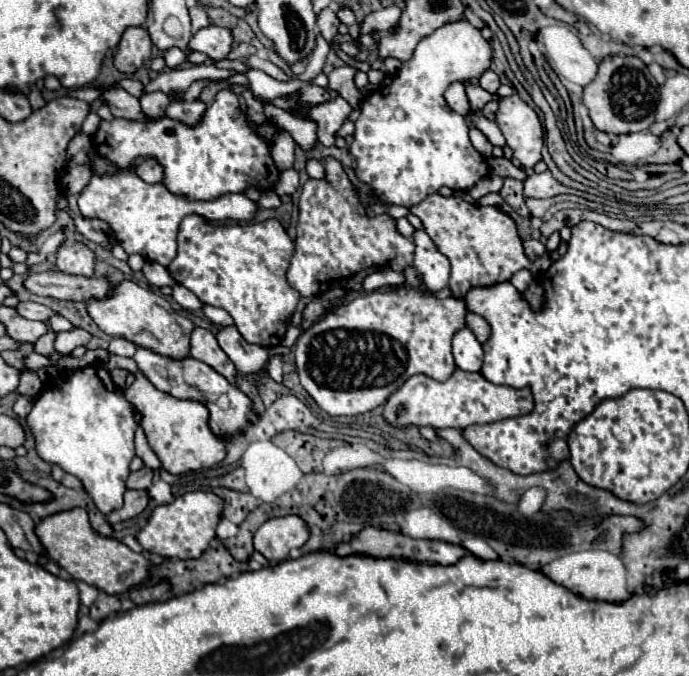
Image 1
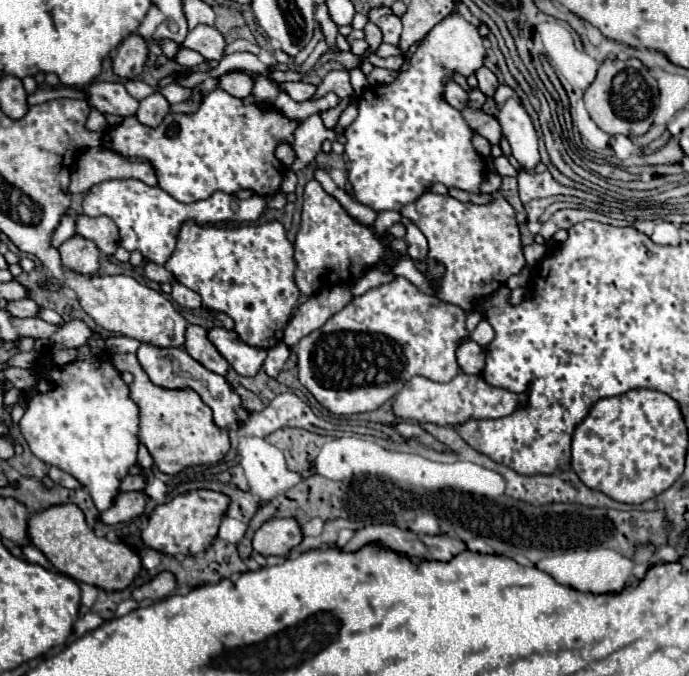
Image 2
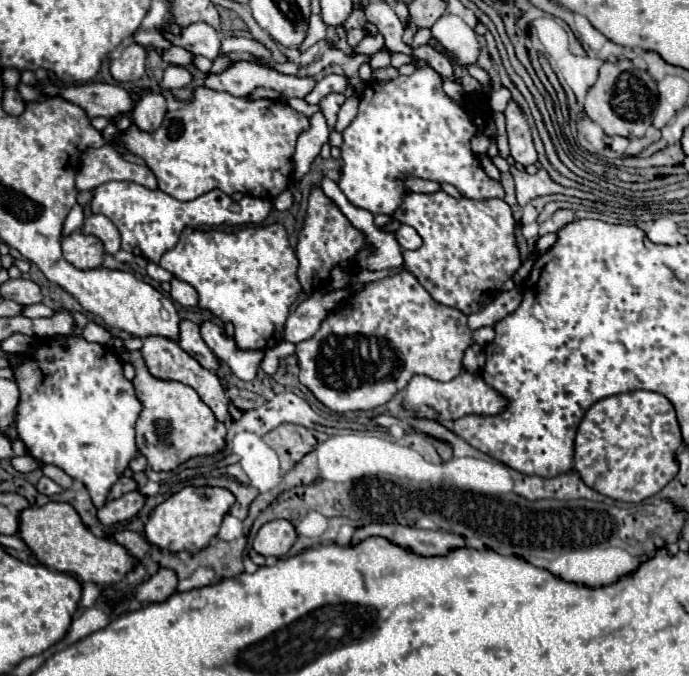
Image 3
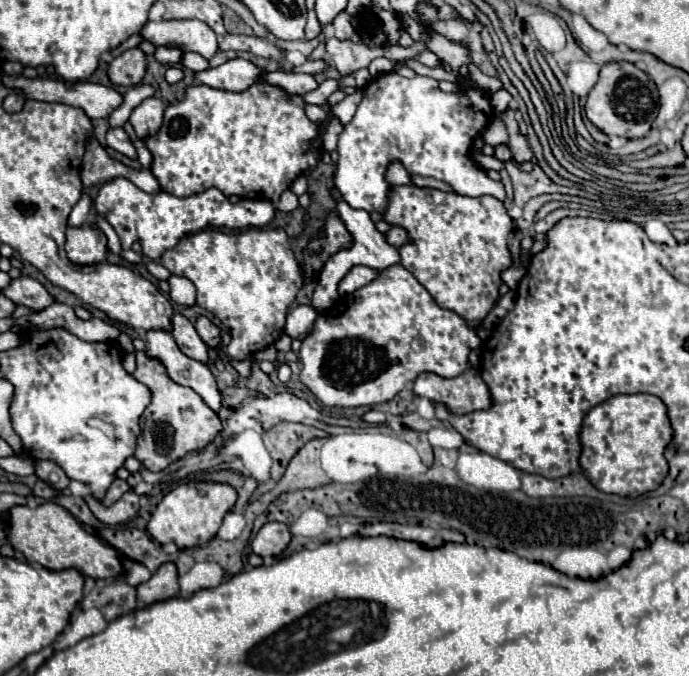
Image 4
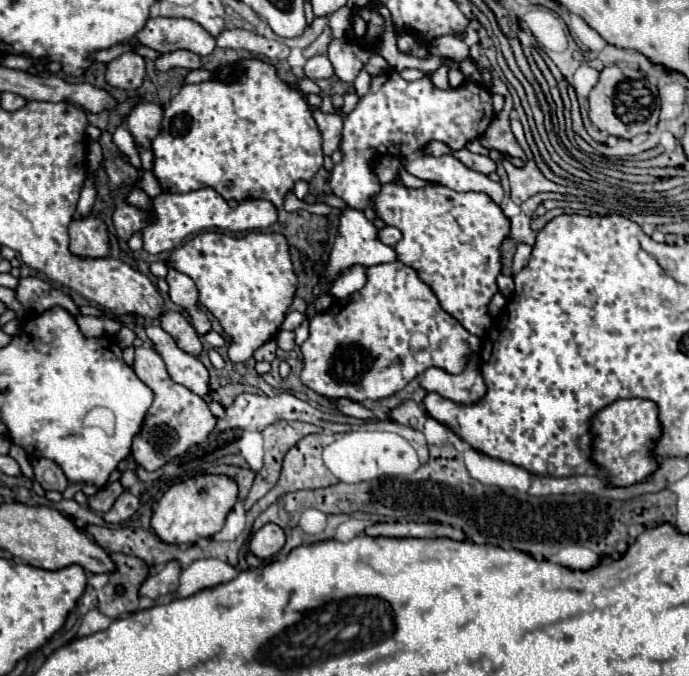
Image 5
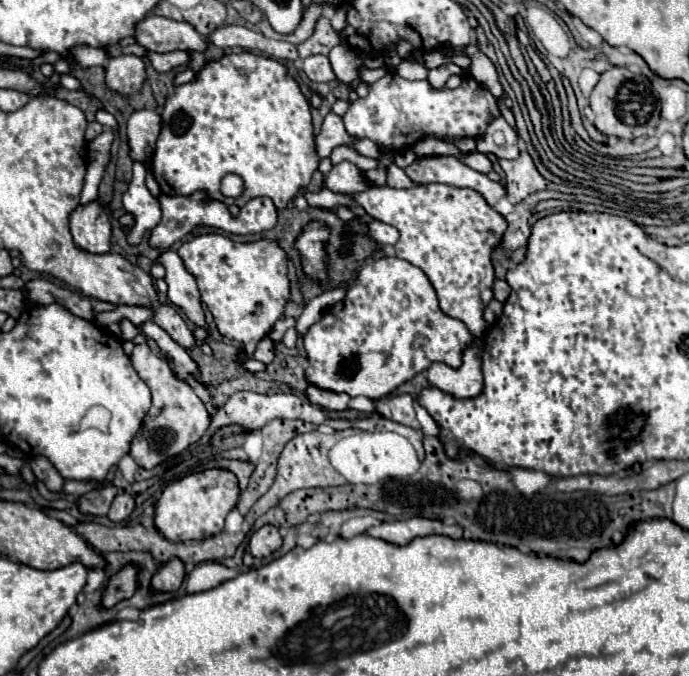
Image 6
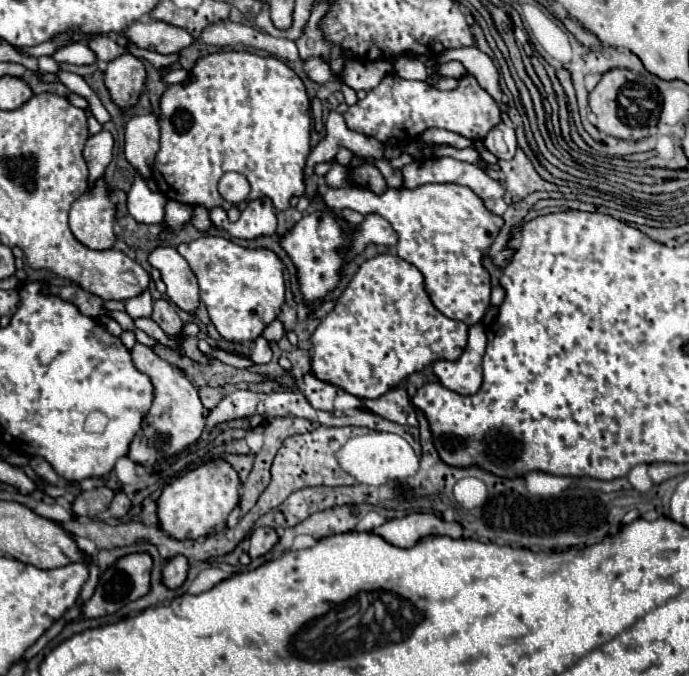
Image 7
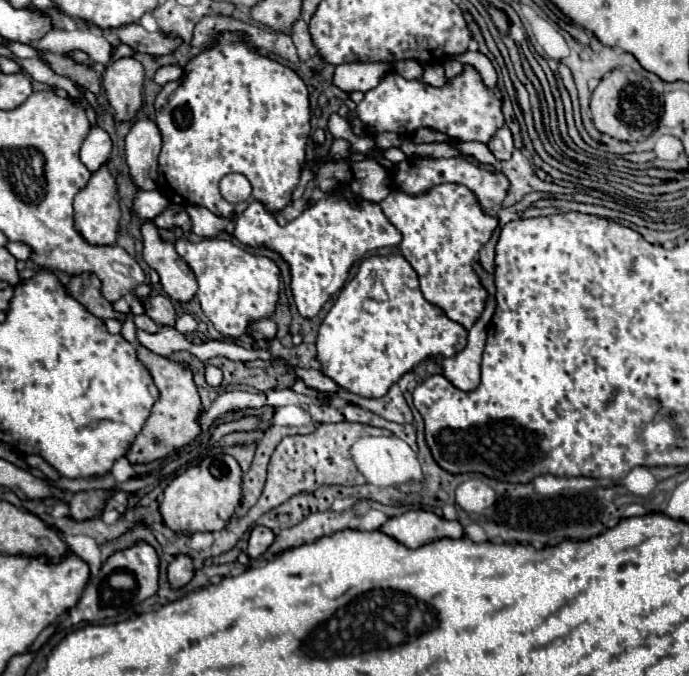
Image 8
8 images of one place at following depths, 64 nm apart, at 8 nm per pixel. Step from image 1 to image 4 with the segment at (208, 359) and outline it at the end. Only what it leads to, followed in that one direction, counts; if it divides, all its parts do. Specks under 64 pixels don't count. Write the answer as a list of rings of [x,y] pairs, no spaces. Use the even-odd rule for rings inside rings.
[[[176,314],[176,316],[172,318],[172,326],[174,326],[174,328],[172,328],[170,334],[174,336],[174,340],[176,340],[176,344],[180,346],[180,350],[182,350],[186,356],[190,356],[190,358],[194,358],[194,360],[206,364],[206,362],[208,362],[208,356],[210,356],[210,350],[208,350],[208,346],[202,342],[202,338],[198,336],[194,324],[192,324],[188,318],[184,318],[182,314]]]

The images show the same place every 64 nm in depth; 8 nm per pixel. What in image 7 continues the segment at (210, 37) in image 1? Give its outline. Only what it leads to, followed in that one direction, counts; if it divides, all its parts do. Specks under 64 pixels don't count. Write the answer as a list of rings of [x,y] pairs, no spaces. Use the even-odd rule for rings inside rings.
[[[148,20],[146,24],[144,22],[134,22],[128,30],[124,30],[124,36],[130,38],[132,44],[136,44],[138,48],[146,48],[146,50],[154,50],[158,54],[174,54],[174,52],[180,52],[182,48],[190,46],[194,42],[192,34],[180,26],[172,26],[168,22],[162,22],[162,20]]]

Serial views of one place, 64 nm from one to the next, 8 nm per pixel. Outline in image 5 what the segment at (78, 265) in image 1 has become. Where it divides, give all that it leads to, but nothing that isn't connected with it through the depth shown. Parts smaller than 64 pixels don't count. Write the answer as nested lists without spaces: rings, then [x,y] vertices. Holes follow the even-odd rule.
[[[98,216],[84,220],[72,220],[70,228],[70,252],[80,258],[106,258],[110,254],[108,228]]]

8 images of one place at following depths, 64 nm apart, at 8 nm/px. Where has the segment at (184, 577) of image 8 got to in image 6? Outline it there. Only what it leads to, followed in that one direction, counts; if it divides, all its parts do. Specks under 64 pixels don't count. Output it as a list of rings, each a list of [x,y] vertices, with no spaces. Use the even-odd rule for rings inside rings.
[[[172,558],[168,566],[162,566],[150,580],[150,588],[154,592],[176,592],[184,580],[184,564],[178,558]]]

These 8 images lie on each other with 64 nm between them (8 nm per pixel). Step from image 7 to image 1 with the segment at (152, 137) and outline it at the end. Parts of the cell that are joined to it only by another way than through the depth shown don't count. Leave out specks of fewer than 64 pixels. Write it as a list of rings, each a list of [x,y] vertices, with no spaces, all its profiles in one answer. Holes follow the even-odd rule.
[[[150,92],[140,98],[140,104],[148,118],[158,120],[164,116],[164,108],[170,104],[170,98],[164,92]]]

